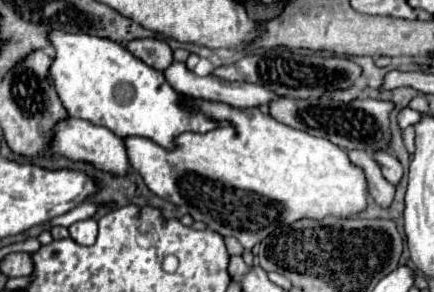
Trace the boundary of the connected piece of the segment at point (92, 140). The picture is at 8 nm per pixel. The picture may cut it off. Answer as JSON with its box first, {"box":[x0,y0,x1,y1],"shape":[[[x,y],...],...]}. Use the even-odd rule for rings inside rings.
{"box":[48,117,130,175],"shape":[[[66,117],[66,119],[58,121],[58,125],[54,125],[54,129],[52,129],[52,137],[50,137],[48,145],[58,155],[64,155],[72,161],[94,163],[98,169],[108,171],[108,173],[126,175],[130,171],[124,141],[120,137],[116,137],[114,133],[110,133],[110,129],[94,125],[90,121],[82,121],[82,119],[76,119],[76,117]]]}

